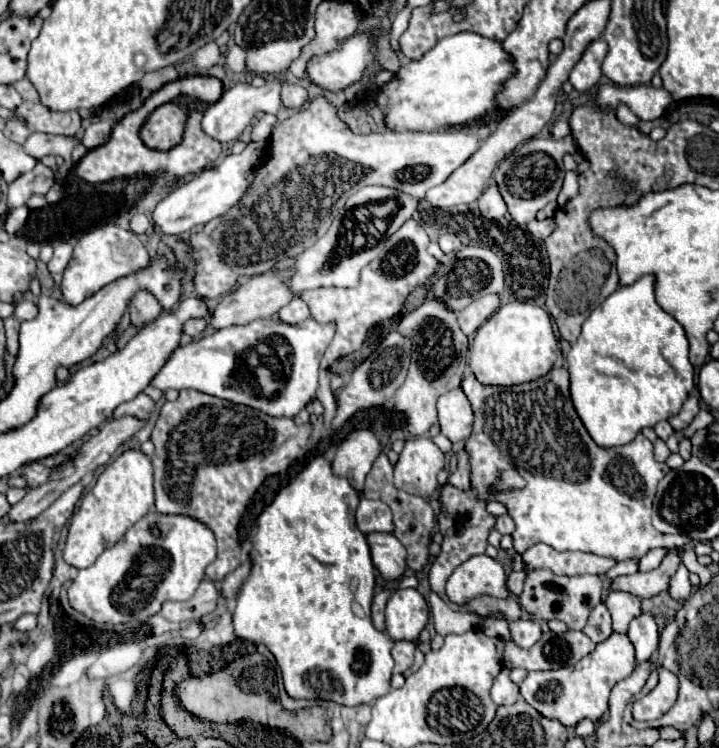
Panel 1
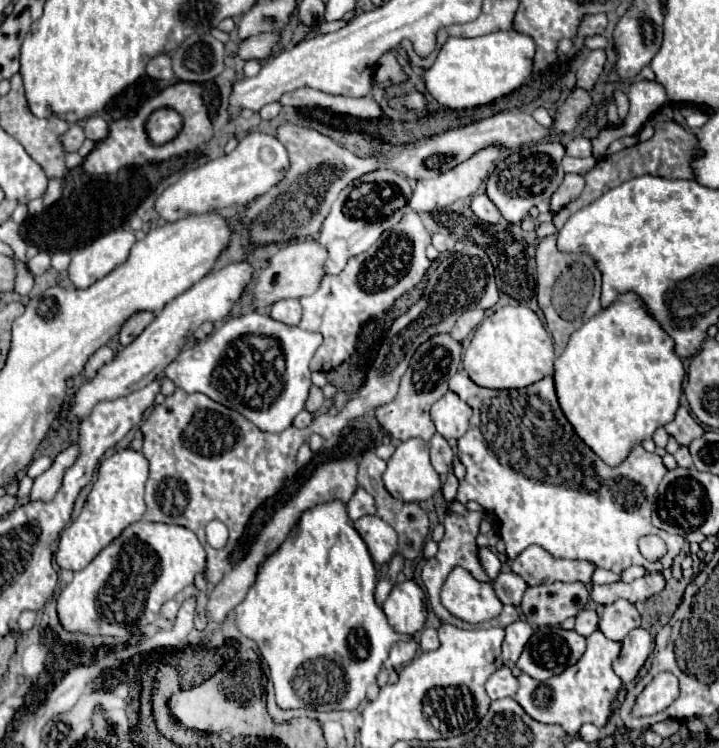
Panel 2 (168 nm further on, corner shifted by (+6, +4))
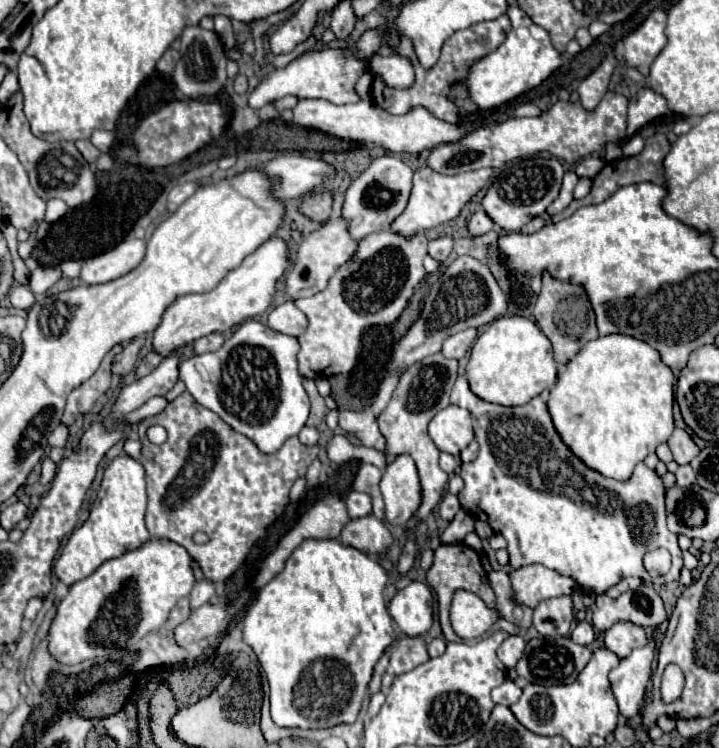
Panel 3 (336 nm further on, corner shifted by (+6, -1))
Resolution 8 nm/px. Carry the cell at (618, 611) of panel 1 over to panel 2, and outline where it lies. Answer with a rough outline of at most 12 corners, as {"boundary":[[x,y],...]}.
{"boundary":[[629,600],[607,604],[599,630],[621,642],[641,616]]}

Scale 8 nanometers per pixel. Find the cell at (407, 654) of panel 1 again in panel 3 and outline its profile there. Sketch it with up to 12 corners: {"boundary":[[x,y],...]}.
{"boundary":[[401,633],[387,673],[403,675],[429,659],[425,639]]}

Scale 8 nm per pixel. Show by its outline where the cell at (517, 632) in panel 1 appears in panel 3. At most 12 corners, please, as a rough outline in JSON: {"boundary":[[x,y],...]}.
{"boundary":[[511,635],[499,645],[497,657],[507,669],[521,659],[525,641]]}

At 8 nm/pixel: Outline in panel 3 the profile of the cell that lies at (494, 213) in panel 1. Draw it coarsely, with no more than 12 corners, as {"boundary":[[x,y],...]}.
{"boundary":[[481,209],[467,225],[469,235],[483,235],[493,229],[493,221]]}

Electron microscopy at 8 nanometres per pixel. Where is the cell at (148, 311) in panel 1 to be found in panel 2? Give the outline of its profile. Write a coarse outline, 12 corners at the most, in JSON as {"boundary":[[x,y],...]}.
{"boundary":[[135,312],[119,332],[125,346],[155,318],[153,312]]}

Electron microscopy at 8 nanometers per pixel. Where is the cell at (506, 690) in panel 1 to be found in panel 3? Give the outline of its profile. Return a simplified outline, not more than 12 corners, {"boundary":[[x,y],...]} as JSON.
{"boundary":[[513,681],[491,691],[493,703],[509,707],[521,697]]}

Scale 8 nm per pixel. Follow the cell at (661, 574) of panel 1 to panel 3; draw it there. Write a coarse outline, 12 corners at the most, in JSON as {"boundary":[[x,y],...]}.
{"boundary":[[651,585],[617,599],[597,595],[593,627],[601,633],[619,621],[643,629],[667,619]]}

